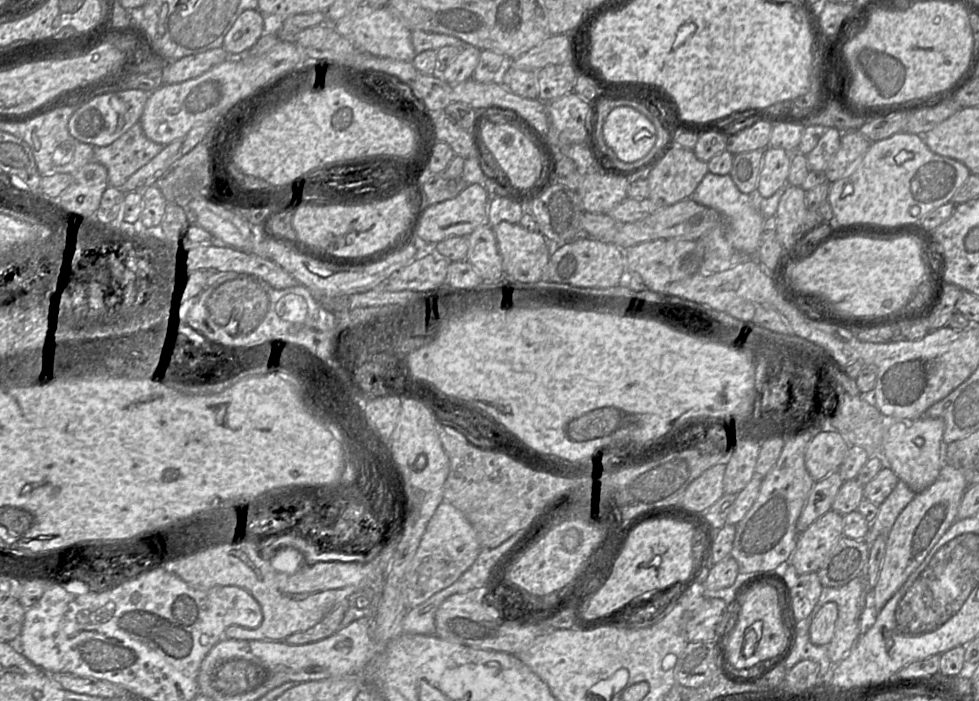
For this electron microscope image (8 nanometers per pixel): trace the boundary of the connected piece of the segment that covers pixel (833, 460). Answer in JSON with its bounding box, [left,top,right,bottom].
[805,431,856,482]

